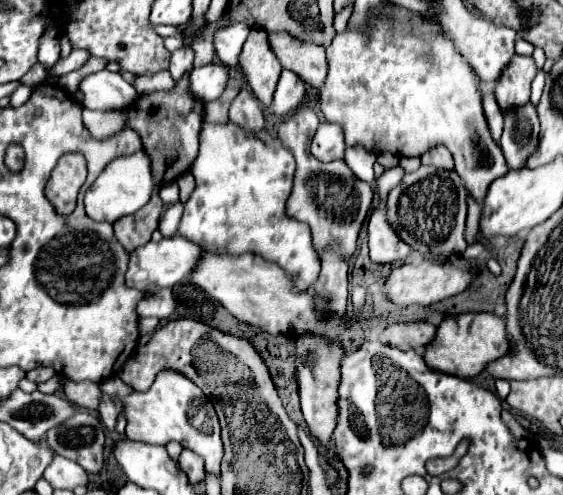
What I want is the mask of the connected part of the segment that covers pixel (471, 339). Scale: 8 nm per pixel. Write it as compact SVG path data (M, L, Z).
M462 313L462 315L448 315L440 323L436 339L428 345L424 359L432 369L462 379L472 379L480 371L484 371L488 363L508 353L510 353L510 341L504 329L504 317L496 317L492 313Z

